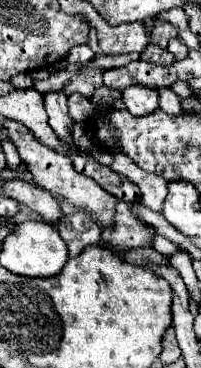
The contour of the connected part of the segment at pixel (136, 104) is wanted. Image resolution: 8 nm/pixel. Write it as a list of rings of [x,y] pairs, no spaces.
[[[129,86],[121,92],[121,100],[125,108],[133,116],[145,116],[159,108],[159,94],[145,86]]]

